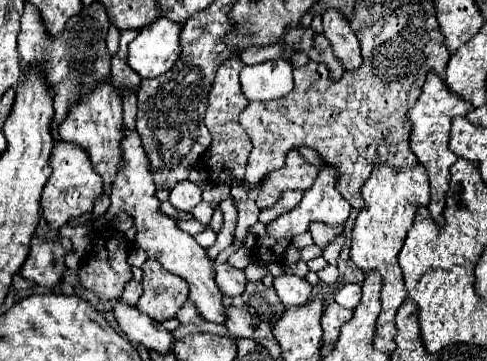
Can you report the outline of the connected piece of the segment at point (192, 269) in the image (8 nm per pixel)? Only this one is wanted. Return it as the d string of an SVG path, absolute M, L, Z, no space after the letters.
M122 126L122 132L124 132L124 138L120 142L122 168L118 168L118 174L112 182L110 208L104 216L96 218L92 222L92 226L106 228L110 224L110 220L116 218L116 214L126 212L134 220L134 228L138 230L138 234L136 234L138 246L142 250L146 250L150 258L158 260L162 264L162 268L184 278L190 284L190 300L194 300L194 304L196 304L198 312L204 316L204 320L222 324L224 322L222 292L218 290L218 286L214 282L214 270L210 266L210 258L208 258L206 250L200 244L196 244L196 240L190 234L182 232L172 216L166 216L160 210L160 200L156 198L156 186L154 186L152 172L150 172L150 160L146 158L146 152L142 148L140 134L138 134L138 130L134 130L134 128L130 130L126 126Z

